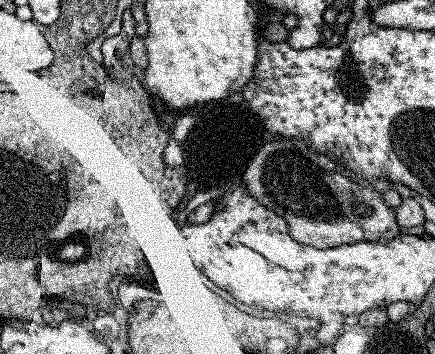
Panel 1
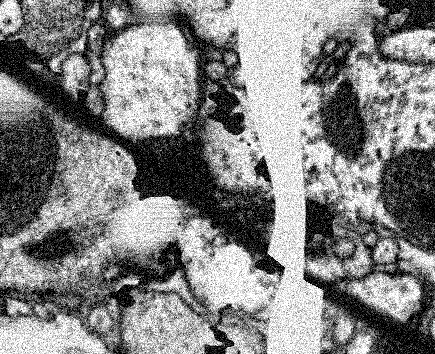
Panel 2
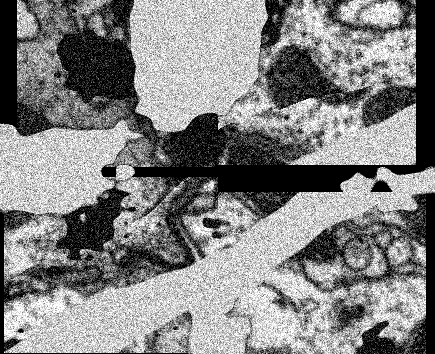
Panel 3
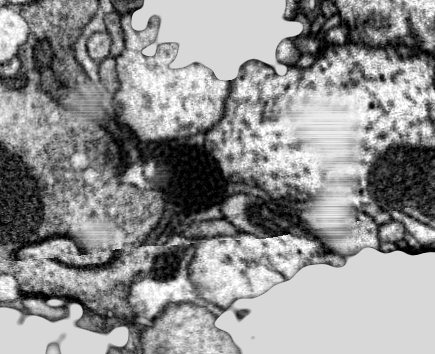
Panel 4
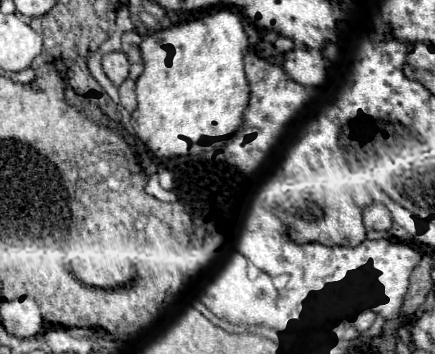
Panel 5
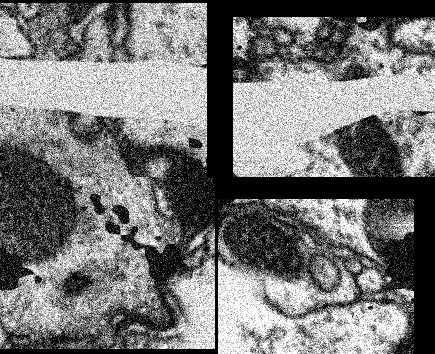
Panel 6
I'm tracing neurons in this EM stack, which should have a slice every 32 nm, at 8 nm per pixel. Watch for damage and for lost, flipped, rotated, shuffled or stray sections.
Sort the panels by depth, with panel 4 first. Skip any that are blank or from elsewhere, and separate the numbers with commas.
4, 5, 1, 2, 6, 3

